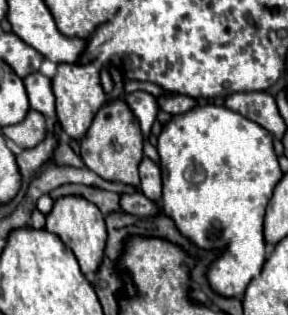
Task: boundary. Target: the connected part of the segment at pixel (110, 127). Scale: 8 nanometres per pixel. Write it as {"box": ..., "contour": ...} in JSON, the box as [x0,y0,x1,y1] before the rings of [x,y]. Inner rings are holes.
{"box":[81,100,143,186],"contour":[[[123,100],[105,104],[97,112],[87,136],[81,140],[81,158],[89,170],[93,170],[95,174],[109,182],[139,186],[137,168],[143,158],[143,136],[137,120],[133,118],[129,106]]]}

